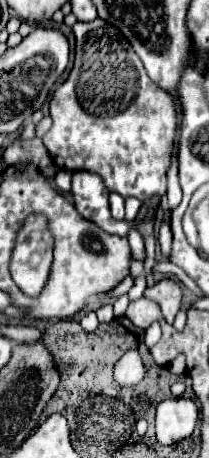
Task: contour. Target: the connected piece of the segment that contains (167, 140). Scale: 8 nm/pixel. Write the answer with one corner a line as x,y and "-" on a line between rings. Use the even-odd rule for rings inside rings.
95,18
91,22
77,22
73,26
73,32
77,38
75,66
49,102
53,126
43,136
43,144
49,150
53,164
67,172
95,172
103,178
109,192
117,192
123,198
133,196
141,202
153,196
161,198
167,188
169,152
177,134
173,98
155,82
151,82
129,40
115,26
107,24
101,18

